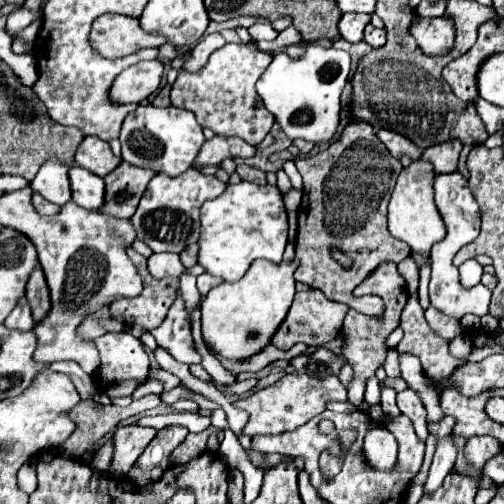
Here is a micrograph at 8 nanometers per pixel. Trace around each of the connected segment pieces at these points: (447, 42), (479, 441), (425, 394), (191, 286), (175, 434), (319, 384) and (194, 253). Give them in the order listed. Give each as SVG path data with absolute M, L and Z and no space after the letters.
M416 15L418 19L414 21L414 27L410 33L418 41L420 49L426 55L444 55L446 51L452 49L454 43L454 21L446 17L434 17L426 19Z
M470 437L466 443L466 459L474 469L482 469L488 459L498 455L502 451L500 443L492 437Z
M399 354L399 363L401 377L408 383L409 388L418 393L418 397L422 399L424 407L428 409L428 425L430 423L438 423L440 419L444 419L444 413L438 405L438 395L432 391L432 387L428 385L424 371L420 367L420 360L410 354Z
M186 271L180 276L180 287L182 291L182 297L186 301L186 309L188 313L192 313L194 305L200 301L200 293L198 293L198 287L196 286L196 277L188 274Z
M170 425L162 431L158 431L158 435L146 447L142 457L136 461L136 467L140 467L140 469L162 467L162 469L166 469L168 455L186 439L186 435L188 435L188 429L182 425Z
M320 347L316 353L312 355L300 355L296 359L292 359L292 367L296 369L294 375L284 375L278 383L262 389L262 391L256 391L256 393L250 393L246 399L240 399L236 405L246 409L250 413L250 421L248 425L244 427L244 433L254 437L254 435L280 435L284 431L294 431L298 429L300 425L308 423L312 417L320 415L324 409L326 409L326 403L328 401L346 401L346 387L340 383L338 379L338 373L340 373L340 367L344 365L344 359L324 347Z
M198 243L188 245L188 247L180 253L180 261L184 263L184 267L186 267L186 269L194 267L194 265L198 263Z

